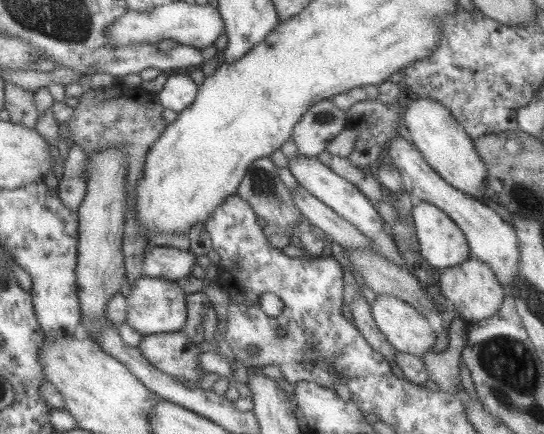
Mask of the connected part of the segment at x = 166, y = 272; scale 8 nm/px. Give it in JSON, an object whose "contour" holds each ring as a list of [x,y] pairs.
{"contour":[[[154,246],[142,254],[142,274],[168,281],[190,276],[196,256],[190,250],[178,250],[170,246]]]}

